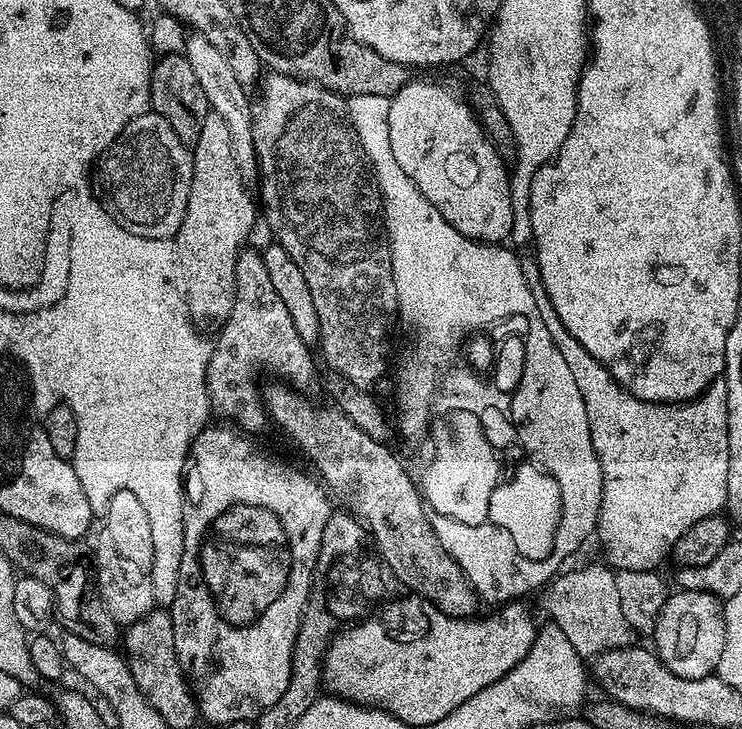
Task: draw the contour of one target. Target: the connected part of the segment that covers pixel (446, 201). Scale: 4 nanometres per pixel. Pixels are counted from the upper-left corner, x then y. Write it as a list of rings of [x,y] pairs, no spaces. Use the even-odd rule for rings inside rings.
[[[409,79],[390,99],[390,150],[394,150],[394,159],[398,166],[402,166],[406,178],[422,190],[438,214],[442,214],[458,234],[479,240],[481,244],[500,244],[509,239],[512,216],[510,172],[463,95],[455,96],[450,89],[428,80]]]

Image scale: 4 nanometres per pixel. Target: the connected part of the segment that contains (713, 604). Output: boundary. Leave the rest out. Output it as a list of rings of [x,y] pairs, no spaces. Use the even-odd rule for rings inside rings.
[[[673,591],[657,615],[654,638],[656,655],[666,670],[678,674],[678,678],[706,678],[713,675],[722,658],[722,646],[726,642],[721,597],[711,596],[706,591]]]

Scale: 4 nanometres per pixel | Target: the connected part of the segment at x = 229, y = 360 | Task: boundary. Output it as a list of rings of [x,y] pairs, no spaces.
[[[241,251],[238,258],[234,310],[230,310],[230,318],[226,318],[224,327],[219,329],[217,336],[220,337],[215,337],[206,370],[206,386],[211,411],[224,419],[221,421],[231,422],[245,433],[256,434],[252,432],[260,432],[266,425],[258,388],[256,392],[260,372],[269,372],[277,381],[305,390],[316,380],[316,364],[312,361],[313,349],[298,338],[290,312],[270,283],[263,255],[259,251],[248,251]]]

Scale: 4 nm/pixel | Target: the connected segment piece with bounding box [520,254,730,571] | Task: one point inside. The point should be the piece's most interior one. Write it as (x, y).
(664, 466)

